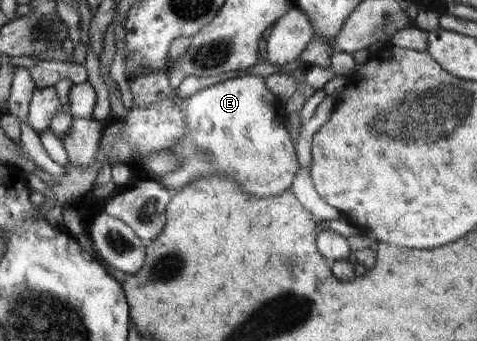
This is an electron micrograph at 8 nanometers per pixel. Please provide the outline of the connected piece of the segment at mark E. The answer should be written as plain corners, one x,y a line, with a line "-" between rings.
243,75
235,79
227,79
216,85
211,85
199,90
195,95
180,100
181,111
188,123
188,132
170,147
169,151
178,157
181,166
173,173
156,179
159,184
165,186
171,193
175,193
180,187
193,183
201,177
211,177
215,173
227,173
233,177
249,195
255,197
273,197
285,190
289,190
300,163
296,157
294,141
290,138
286,127
284,106
266,86
261,75

